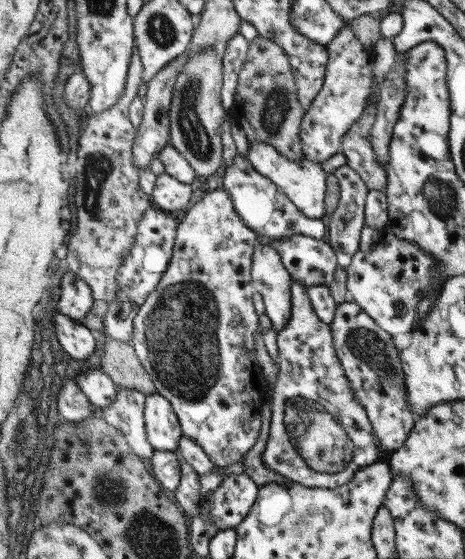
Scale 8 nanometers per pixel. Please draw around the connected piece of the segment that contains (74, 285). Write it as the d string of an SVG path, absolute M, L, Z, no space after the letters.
M70 269L61 278L61 294L57 303L58 311L84 323L86 315L95 302L92 289L86 281Z

